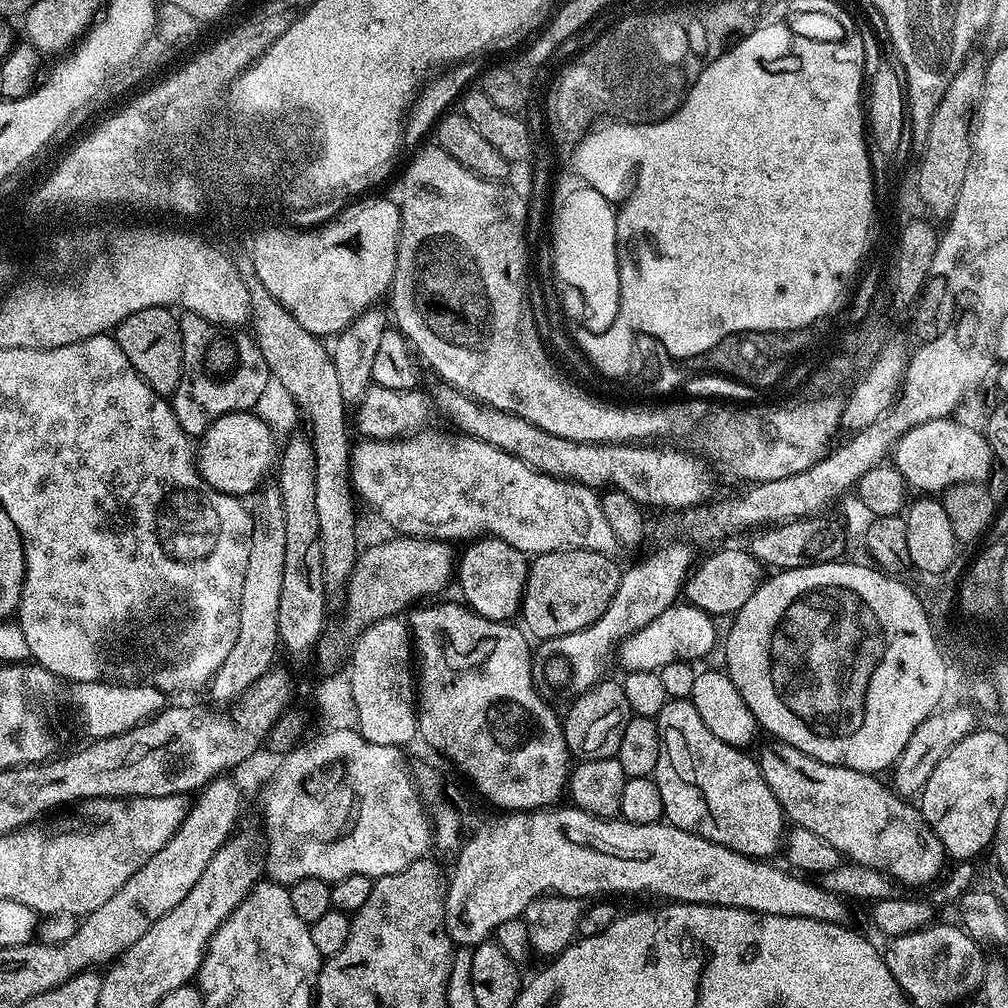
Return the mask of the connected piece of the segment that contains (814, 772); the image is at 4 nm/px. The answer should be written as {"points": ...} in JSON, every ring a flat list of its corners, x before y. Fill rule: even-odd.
{"points":[[768,743,772,744,762,745,758,755,760,773,766,786,770,786,774,798,778,798,785,817,795,827,810,830,818,834,818,838,826,838,826,842,830,842,830,846,834,846,834,850,841,852,851,863,877,868,879,872,888,873,893,880,902,884,926,884,945,871,944,848,936,835,928,829,928,823,920,817,919,807,912,805,911,808,908,805,911,803,905,802,895,791,887,787,884,789,876,781,879,779,875,775,815,760,789,744]]}

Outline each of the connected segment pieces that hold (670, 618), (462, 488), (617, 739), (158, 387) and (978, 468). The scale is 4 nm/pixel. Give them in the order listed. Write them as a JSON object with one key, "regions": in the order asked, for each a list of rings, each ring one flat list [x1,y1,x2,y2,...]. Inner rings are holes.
{"regions":[[[676,602,665,612,658,614,654,622,646,622,642,630,628,636,619,649,618,656,624,659,623,667,630,672,659,672,662,666,670,666,670,662,675,660,697,662,696,660,702,659,703,656,710,655,715,644,717,647,716,624,717,621,701,608,695,608,687,602]],[[427,432,415,435,413,438,402,438,399,440,369,440,361,439,360,445,355,445,350,456,350,480,354,485,355,493,364,498,365,502,372,508,380,511,380,516,392,528,397,528,397,533,406,536,418,536,429,540,442,540,453,542,459,536,475,537,477,534,487,534,497,536,502,542,514,546,514,550,523,552,529,557,550,554,551,552,561,552,562,550,590,550,591,552,615,553,618,541,614,530,610,530,610,522,606,522,606,514,602,514,599,495,593,489,578,483,576,480,561,479,558,476,551,476,546,472,540,472,536,468,531,468,526,462,514,458,508,452,498,450,481,440,474,440,468,435,454,437,430,436]],[[601,679,599,684,577,696,567,705,568,713,563,713,566,746,577,761,615,757,618,746,622,746,622,734,633,718,623,683,608,679]],[[147,308,130,314,114,329,116,345,130,358,130,366,138,370,141,378,160,396,168,398,175,392,184,376,182,330,177,313,168,308]],[[956,418,928,420,903,432,890,452,890,460,909,489,920,494,940,494,958,482,984,482,994,461,988,441,979,431,959,424]]]}

